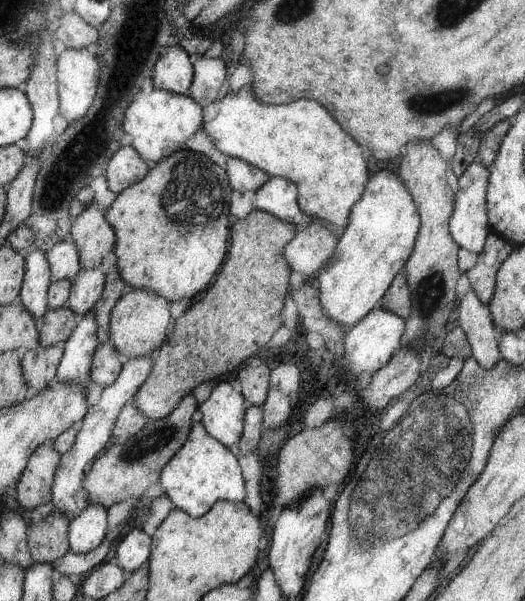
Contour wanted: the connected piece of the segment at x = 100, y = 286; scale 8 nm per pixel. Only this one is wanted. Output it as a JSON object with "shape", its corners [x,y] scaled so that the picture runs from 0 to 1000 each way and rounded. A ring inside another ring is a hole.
{"shape":[[[154,448],[135,466],[131,511],[152,529],[173,521],[185,502],[194,496],[200,483],[204,459],[183,448]]]}

